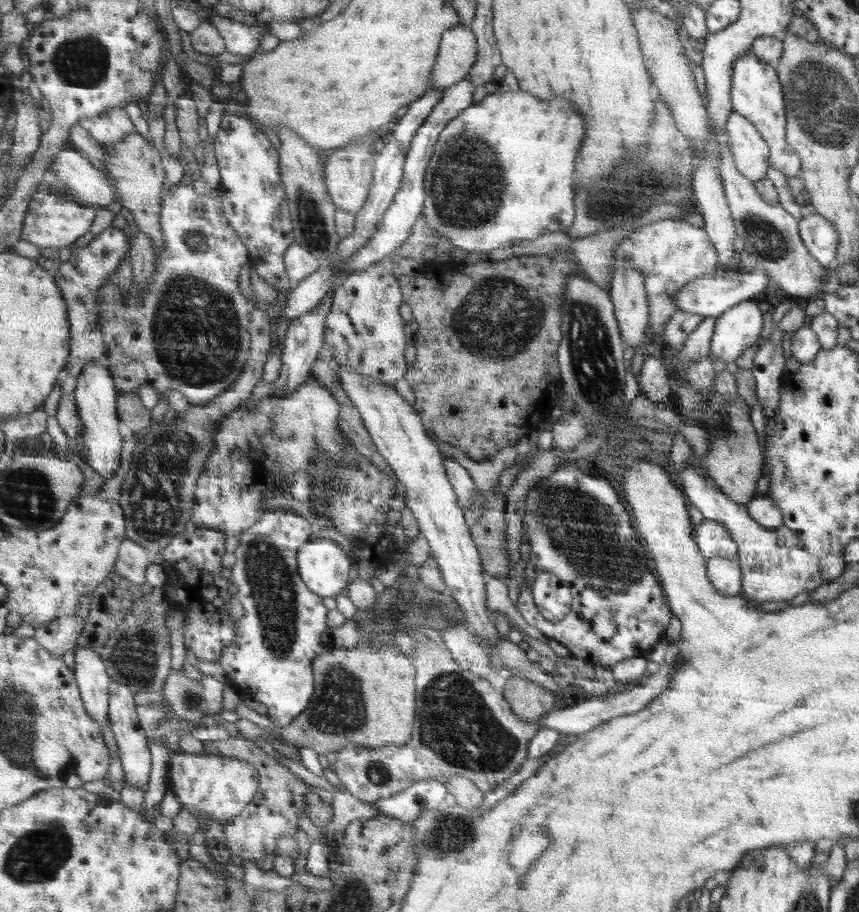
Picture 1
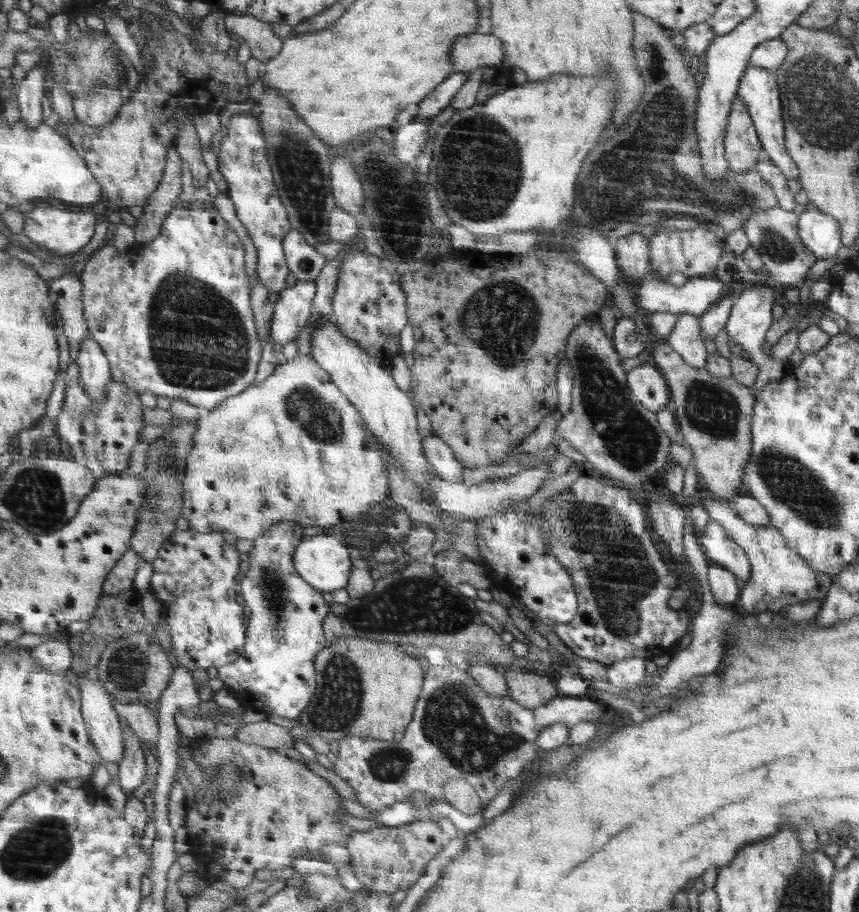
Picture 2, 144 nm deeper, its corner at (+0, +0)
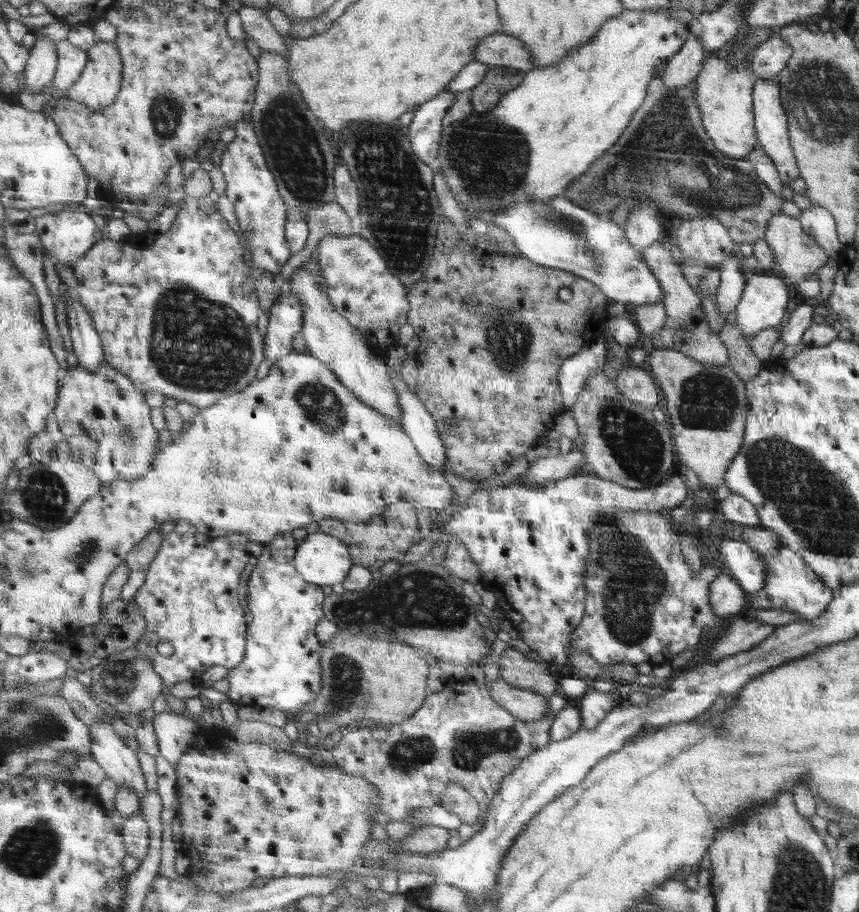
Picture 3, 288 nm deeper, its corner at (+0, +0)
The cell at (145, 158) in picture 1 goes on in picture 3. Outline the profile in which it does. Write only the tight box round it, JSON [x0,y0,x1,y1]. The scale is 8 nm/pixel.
[51,2,261,204]

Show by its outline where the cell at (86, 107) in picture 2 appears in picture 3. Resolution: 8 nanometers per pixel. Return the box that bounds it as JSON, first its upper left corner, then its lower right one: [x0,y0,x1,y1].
[69,42,125,112]

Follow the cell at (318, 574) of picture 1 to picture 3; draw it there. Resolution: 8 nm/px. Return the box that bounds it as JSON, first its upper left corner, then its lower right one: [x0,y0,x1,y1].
[295,532,355,586]

